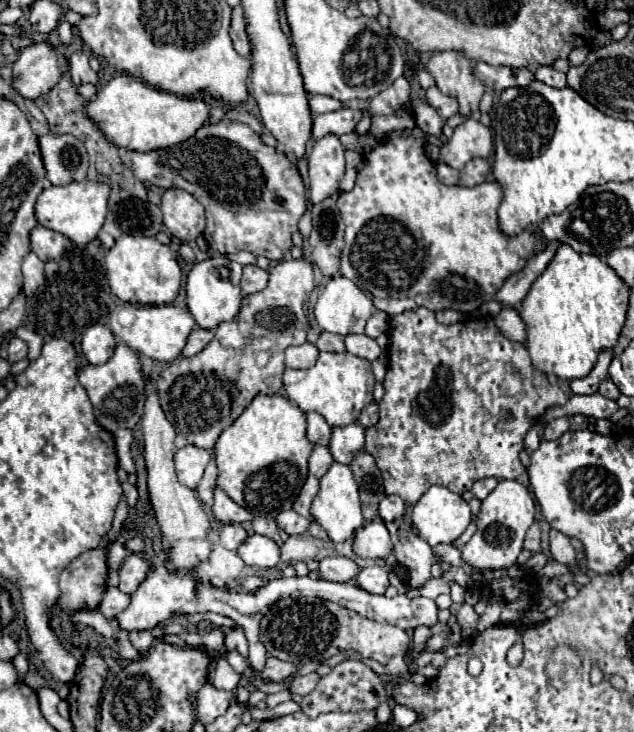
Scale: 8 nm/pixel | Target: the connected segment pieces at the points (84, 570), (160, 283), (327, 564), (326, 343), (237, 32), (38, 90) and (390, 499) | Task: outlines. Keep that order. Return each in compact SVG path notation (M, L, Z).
M106 547L76 557L60 575L60 607L66 611L96 609L106 589Z
M122 235L106 255L106 275L112 293L124 303L140 305L166 305L178 295L182 271L176 255L168 245L162 245L154 237L144 235Z
M326 557L320 561L320 573L326 581L354 581L360 573L360 567L350 557Z
M322 333L320 339L316 341L316 347L320 351L330 351L330 353L344 353L344 339L340 335L332 335L332 333Z
M238 5L238 7L232 9L230 37L232 37L234 49L236 49L240 55L244 55L244 57L250 57L250 55L252 55L252 43L250 43L250 37L248 37L248 33L246 33L246 23L244 23L244 9L242 9L242 5Z
M36 43L22 49L18 55L18 61L12 67L14 87L22 97L38 99L46 95L68 69L70 61L58 47Z
M386 495L382 501L380 501L380 509L378 509L378 515L390 523L390 521L400 521L402 515L404 515L404 501L398 497L398 495Z

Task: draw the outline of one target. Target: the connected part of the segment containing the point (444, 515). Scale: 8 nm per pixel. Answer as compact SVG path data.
M432 485L422 497L420 501L412 507L412 523L418 529L418 535L430 545L438 545L438 543L454 543L456 539L462 537L462 533L466 531L466 527L472 521L472 513L470 513L470 505L458 495L452 493L450 489L442 487L442 485Z

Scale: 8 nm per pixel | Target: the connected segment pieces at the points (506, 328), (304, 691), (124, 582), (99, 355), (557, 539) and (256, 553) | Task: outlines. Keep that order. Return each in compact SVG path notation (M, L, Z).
M504 307L496 317L496 327L512 341L520 343L520 345L526 345L528 341L528 335L526 335L526 325L522 321L522 317L512 309L512 307Z
M310 673L310 675L294 675L292 677L292 693L300 693L300 695L308 695L320 681L320 675L318 673Z
M130 553L126 559L124 559L124 563L120 565L120 583L118 583L118 589L120 591L124 591L124 593L128 593L128 595L132 595L134 591L136 591L136 587L142 583L142 579L144 579L144 575L148 573L148 563L140 557L140 555L136 555L136 553Z
M96 323L90 325L82 337L82 353L92 365L102 365L112 357L112 351L116 347L116 339L110 331L110 327Z
M554 529L550 531L550 553L552 553L552 559L566 563L566 565L574 565L574 561L576 561L574 549L570 545L570 537L566 537Z
M256 533L238 547L238 555L246 565L258 569L270 569L280 563L280 547L272 539Z

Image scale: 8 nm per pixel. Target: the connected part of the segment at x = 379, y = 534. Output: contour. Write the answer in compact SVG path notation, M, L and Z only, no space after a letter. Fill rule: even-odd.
M372 519L354 535L354 553L362 559L378 559L392 553L392 541L382 519Z

